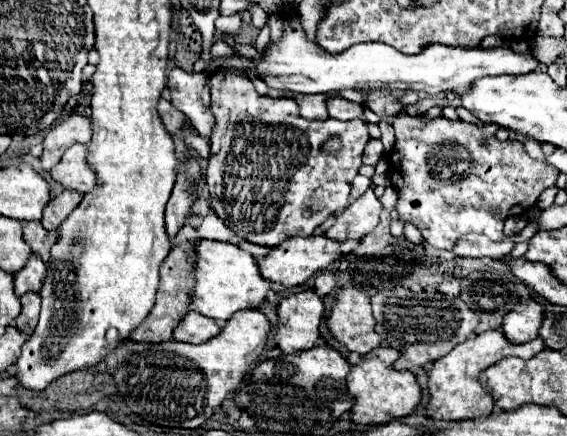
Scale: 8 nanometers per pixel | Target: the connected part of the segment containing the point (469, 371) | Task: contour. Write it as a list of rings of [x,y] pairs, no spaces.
[[[488,330],[484,334],[468,338],[466,342],[458,344],[454,350],[450,350],[446,356],[434,360],[432,368],[426,372],[428,374],[428,392],[430,392],[426,416],[432,420],[466,420],[466,418],[478,418],[478,416],[492,414],[492,408],[494,408],[492,396],[480,386],[478,374],[502,358],[518,356],[522,360],[530,360],[540,350],[544,350],[544,342],[540,342],[540,338],[526,342],[526,344],[510,344],[510,342],[506,342],[506,338],[500,330]]]

